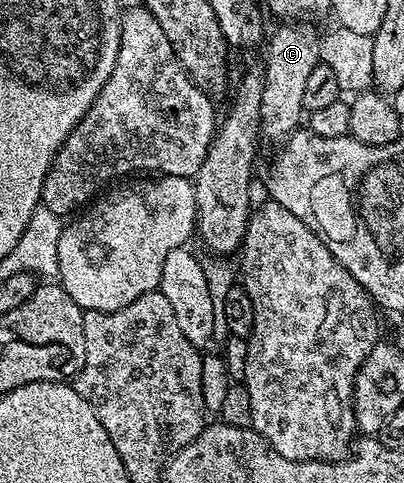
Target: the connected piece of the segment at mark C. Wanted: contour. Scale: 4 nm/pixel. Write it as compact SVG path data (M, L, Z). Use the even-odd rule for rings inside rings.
M284 23L276 34L269 36L268 54L264 57L264 86L260 104L260 137L268 141L287 142L305 116L304 96L306 82L314 67L322 64L320 59L320 37L304 23ZM300 116L301 121L300 121Z

